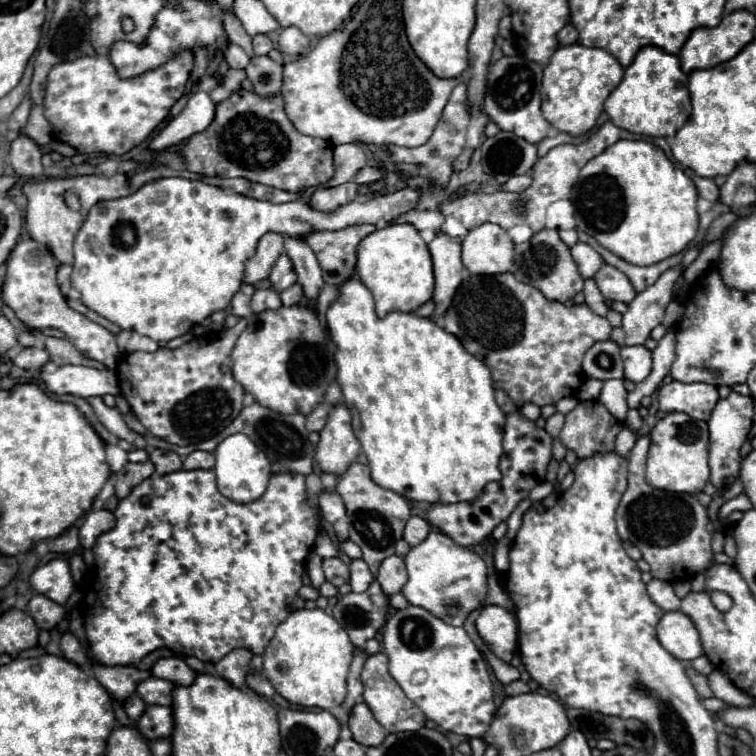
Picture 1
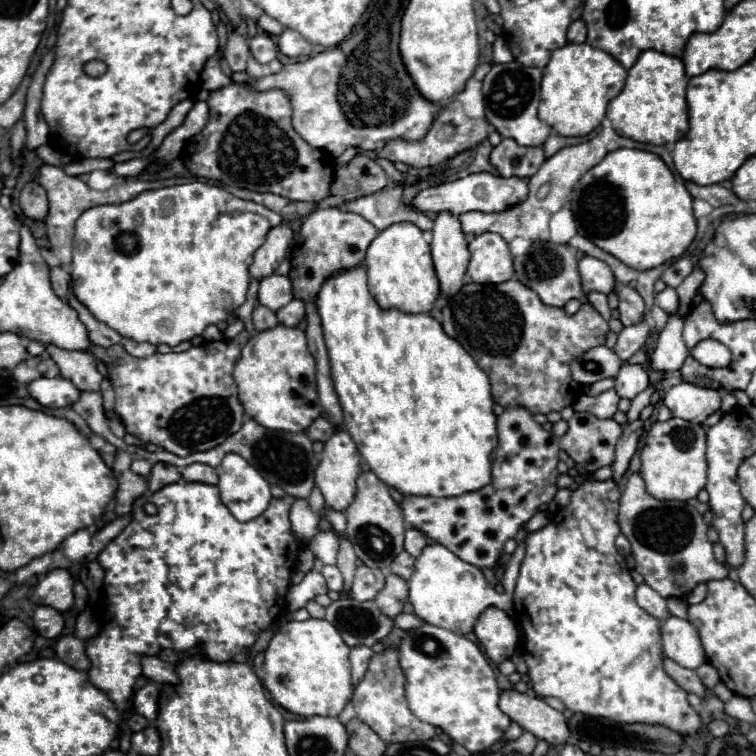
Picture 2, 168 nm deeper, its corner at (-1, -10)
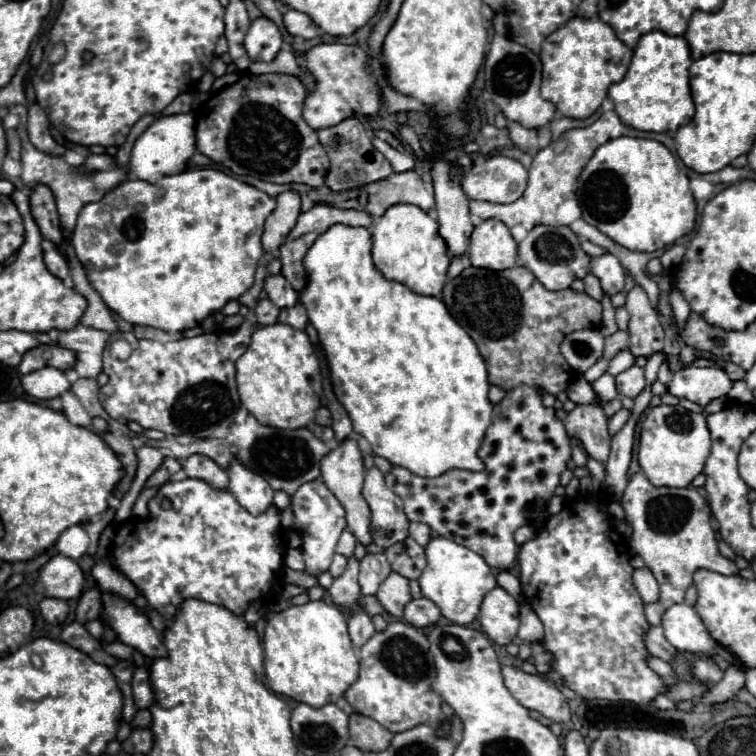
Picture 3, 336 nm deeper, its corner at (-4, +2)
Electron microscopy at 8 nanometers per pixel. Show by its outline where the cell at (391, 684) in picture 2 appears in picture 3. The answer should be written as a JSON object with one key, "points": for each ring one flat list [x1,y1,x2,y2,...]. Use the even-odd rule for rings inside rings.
{"points":[[392,622,384,632,376,632,360,648,358,680,346,690,346,700,354,712,374,718,390,732,404,732,420,724,440,722,442,700,432,692,430,682,436,668,428,652,428,638,406,622]]}

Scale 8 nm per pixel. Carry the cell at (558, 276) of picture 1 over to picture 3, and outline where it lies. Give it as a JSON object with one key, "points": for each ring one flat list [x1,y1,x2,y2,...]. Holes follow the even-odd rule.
{"points":[[536,226,518,244,518,264,528,268,548,290,566,290,574,280,582,280,590,268,590,256,580,248,578,236,568,226]]}

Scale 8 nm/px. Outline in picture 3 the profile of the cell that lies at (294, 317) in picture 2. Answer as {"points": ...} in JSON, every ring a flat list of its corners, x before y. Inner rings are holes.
{"points":[[296,302,292,308,282,308,280,310,280,322,284,324,292,324,294,328,300,328,304,330,306,322,308,322,308,316,306,316,306,308,302,302]]}

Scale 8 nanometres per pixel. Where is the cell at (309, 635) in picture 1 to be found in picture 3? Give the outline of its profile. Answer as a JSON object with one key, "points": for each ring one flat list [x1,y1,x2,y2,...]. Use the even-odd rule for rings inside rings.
{"points":[[322,600,276,612,266,622,262,644,269,687,278,694,294,698,296,702,312,708,336,704,348,686,356,682,358,650,350,642,346,618,338,608,328,606]]}

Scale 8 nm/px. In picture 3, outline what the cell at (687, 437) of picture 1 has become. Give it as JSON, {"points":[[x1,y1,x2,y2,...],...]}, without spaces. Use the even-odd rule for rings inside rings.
{"points":[[656,406,646,412,640,428,638,462,654,486,686,488,704,470,710,456,710,432,704,414,694,414,682,406]]}

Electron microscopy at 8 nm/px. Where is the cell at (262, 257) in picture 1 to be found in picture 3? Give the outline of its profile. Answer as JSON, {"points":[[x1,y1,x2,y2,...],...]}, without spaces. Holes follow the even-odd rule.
{"points":[[284,192,276,198,276,210,266,218,264,234,262,234,262,248,264,252,276,252,288,232,296,226,300,216,300,196,296,192]]}

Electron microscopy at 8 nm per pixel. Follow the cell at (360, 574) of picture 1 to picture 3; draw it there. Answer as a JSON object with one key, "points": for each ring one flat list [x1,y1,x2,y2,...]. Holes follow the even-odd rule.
{"points":[[366,554,360,560,360,588,362,594,376,594,378,586,388,578,390,574,390,564,386,560,386,554]]}

